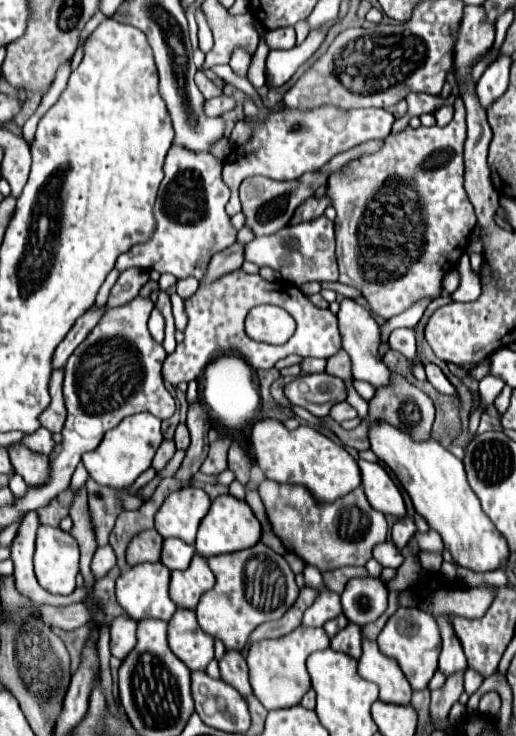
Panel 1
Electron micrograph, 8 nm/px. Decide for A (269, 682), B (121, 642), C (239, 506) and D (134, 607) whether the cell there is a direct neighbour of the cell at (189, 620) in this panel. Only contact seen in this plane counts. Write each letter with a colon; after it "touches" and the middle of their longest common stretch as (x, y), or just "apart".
A: apart
B: apart
C: apart
D: touches (172, 615)

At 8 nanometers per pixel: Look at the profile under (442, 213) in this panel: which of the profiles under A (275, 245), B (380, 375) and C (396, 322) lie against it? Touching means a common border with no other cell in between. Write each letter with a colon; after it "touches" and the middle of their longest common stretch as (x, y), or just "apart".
A: touches (335, 250)
B: touches (369, 309)
C: touches (409, 306)

